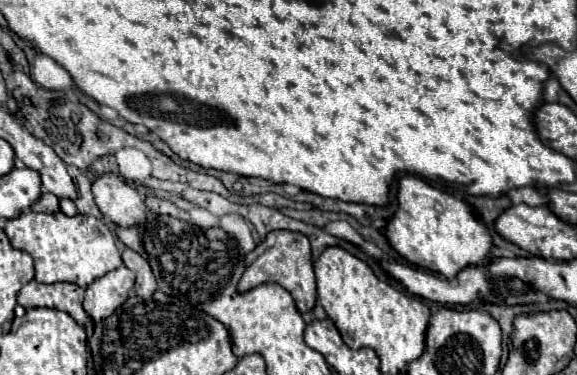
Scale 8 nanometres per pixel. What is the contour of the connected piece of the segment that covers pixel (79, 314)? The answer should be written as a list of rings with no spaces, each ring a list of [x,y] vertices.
[[[29,281],[17,297],[17,303],[25,309],[29,307],[53,307],[53,309],[61,309],[67,311],[79,325],[85,325],[89,320],[89,316],[81,303],[83,303],[83,293],[85,289],[81,289],[75,283],[39,283],[39,281]]]

